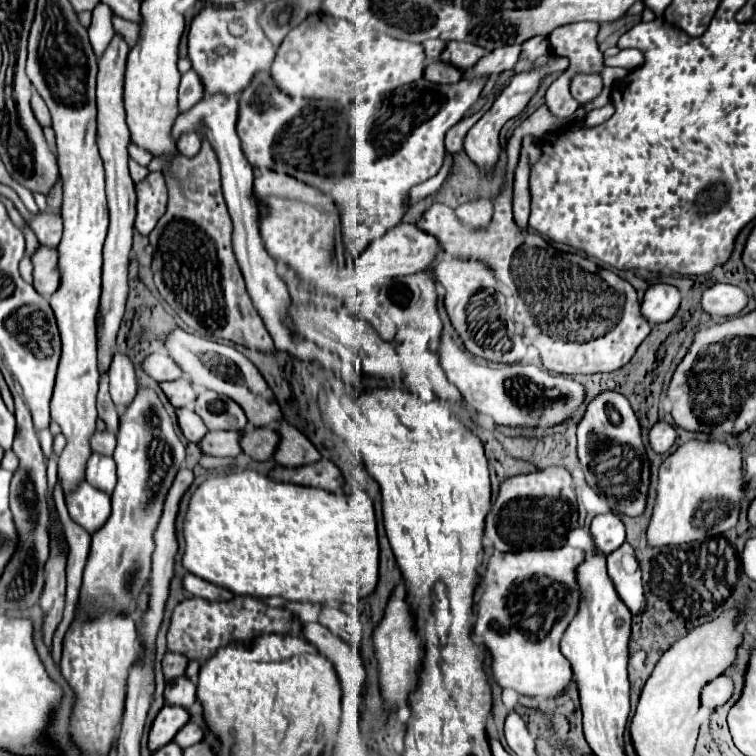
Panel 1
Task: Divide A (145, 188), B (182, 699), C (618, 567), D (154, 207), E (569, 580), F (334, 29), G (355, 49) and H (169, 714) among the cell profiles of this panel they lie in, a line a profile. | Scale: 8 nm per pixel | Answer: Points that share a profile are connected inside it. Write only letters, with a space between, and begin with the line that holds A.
A D
B
C
E
F G
H

